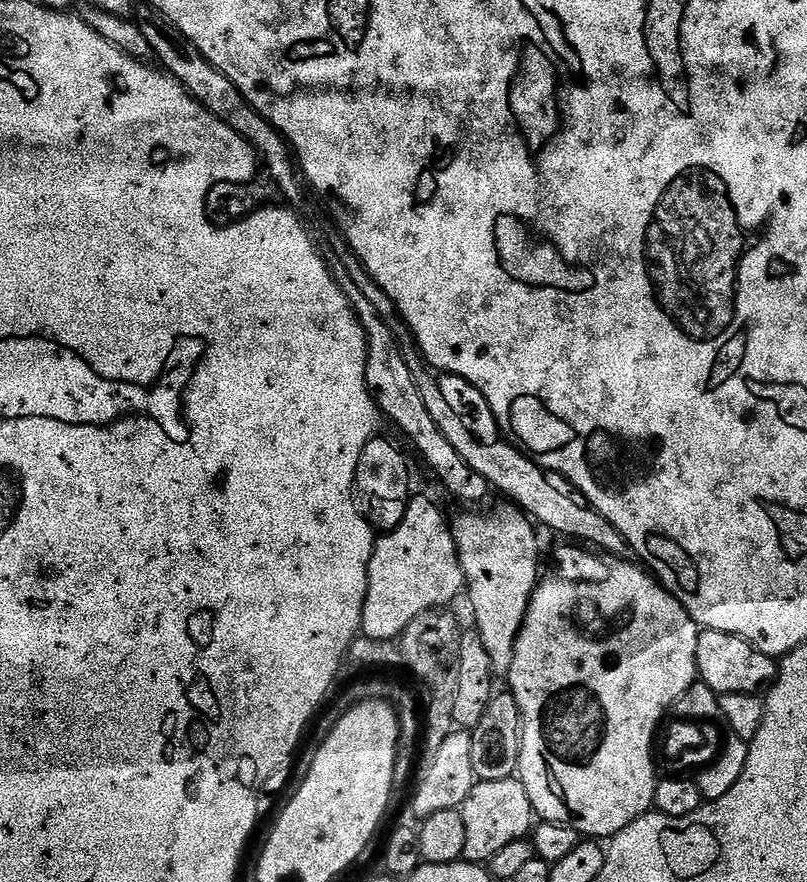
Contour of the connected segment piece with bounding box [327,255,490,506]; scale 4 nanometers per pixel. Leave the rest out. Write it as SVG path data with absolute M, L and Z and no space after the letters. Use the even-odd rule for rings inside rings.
M329 255L327 261L328 267L332 270L332 277L336 279L336 285L346 294L349 306L356 311L356 316L364 328L368 343L364 381L372 393L373 400L376 401L377 409L383 415L385 412L408 435L409 442L416 447L433 474L440 479L445 490L454 499L461 500L464 506L482 503L490 495L486 478L482 478L482 474L466 466L458 450L454 450L454 446L446 442L446 434L438 430L438 422L430 418L430 410L426 410L426 402L422 402L422 394L418 394L418 382L414 382L414 374L410 374L410 366L406 364L406 358L402 354L402 346L398 346L398 338L394 338L394 330L390 330L386 322L382 322L378 310L374 310L374 306L370 306L370 302L362 295L362 290L354 286L354 278L350 278L344 263L333 255Z

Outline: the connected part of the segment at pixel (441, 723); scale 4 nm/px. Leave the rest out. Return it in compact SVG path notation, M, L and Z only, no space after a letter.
M452 610L424 612L414 618L410 626L406 626L402 635L393 640L375 640L361 634L348 647L347 659L353 660L360 668L409 668L418 679L428 683L428 688L432 691L432 705L428 712L426 708L426 735L422 740L422 760L424 756L425 765L434 762L442 742L446 742L446 738L454 730L452 720L459 674L453 668L461 635L460 620Z

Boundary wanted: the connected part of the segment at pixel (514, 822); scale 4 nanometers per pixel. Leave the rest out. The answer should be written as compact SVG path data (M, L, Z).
M519 778L510 780L481 780L470 790L466 802L459 810L462 822L466 822L466 846L463 859L483 865L498 850L510 846L510 842L525 839L534 827L534 813L530 794Z

